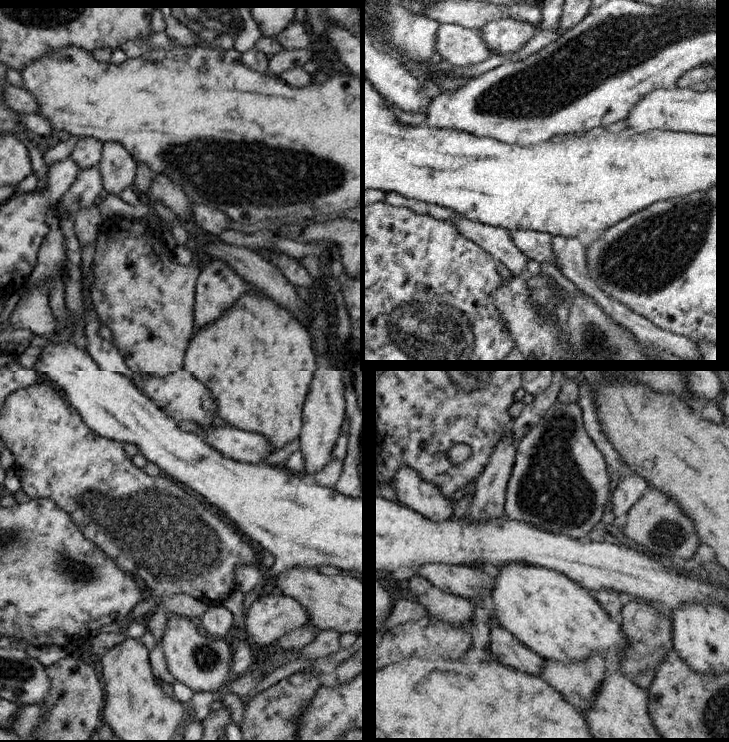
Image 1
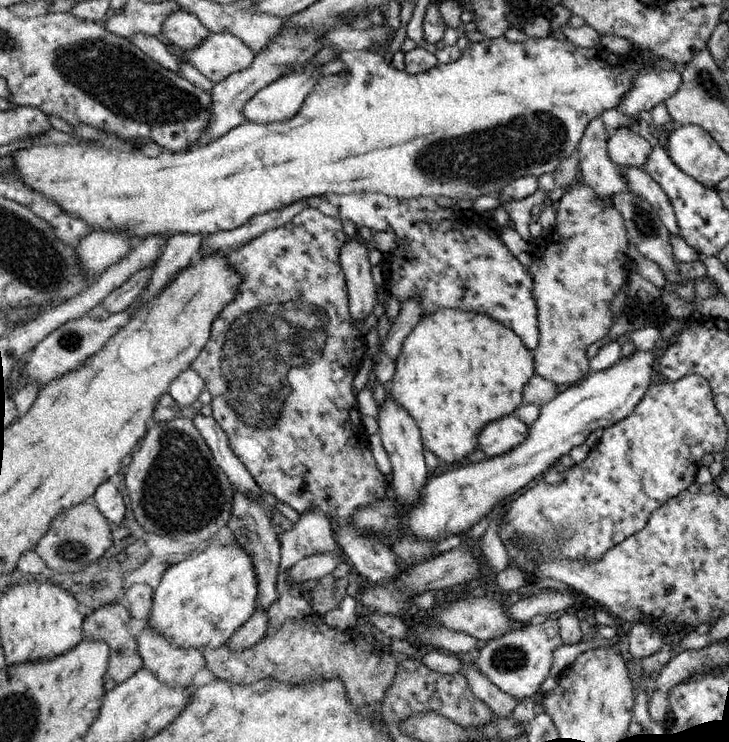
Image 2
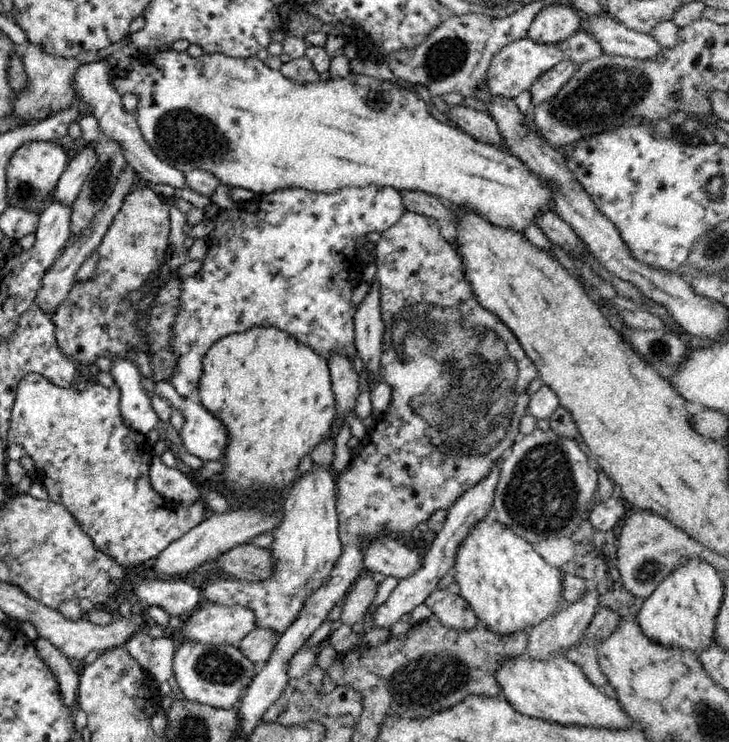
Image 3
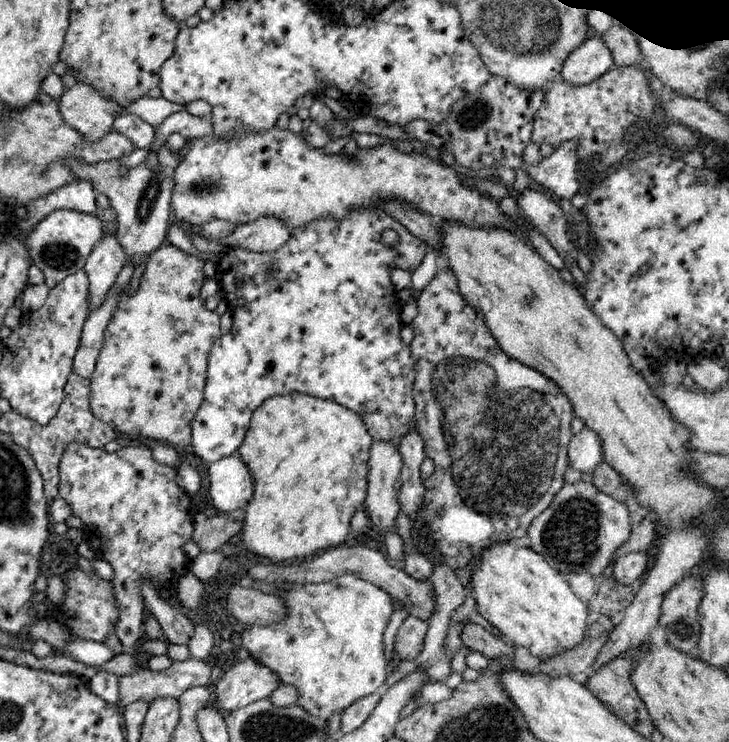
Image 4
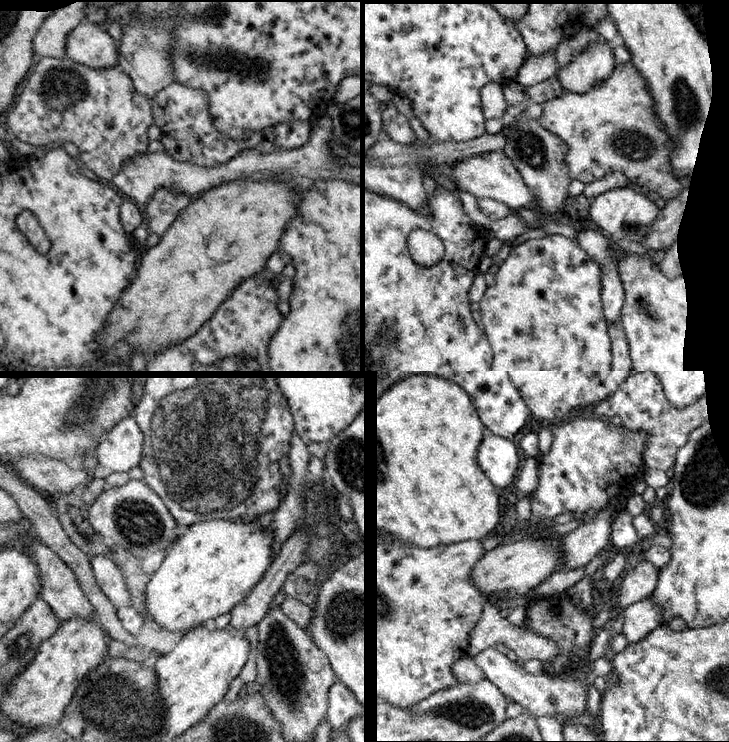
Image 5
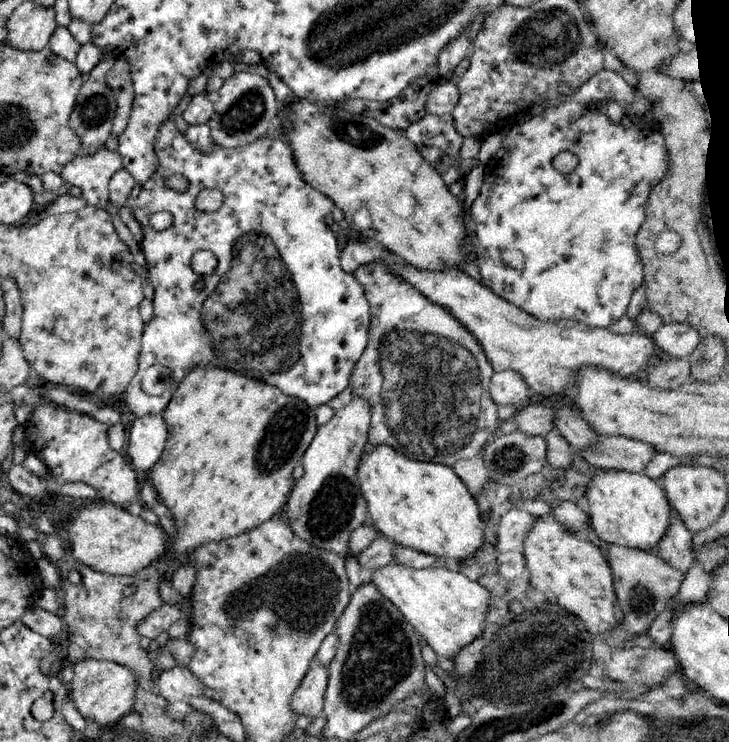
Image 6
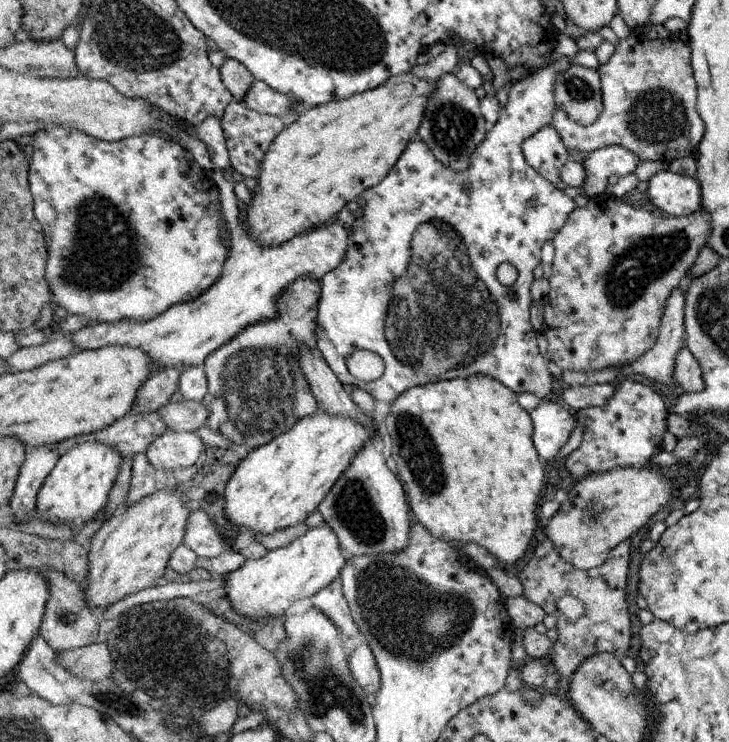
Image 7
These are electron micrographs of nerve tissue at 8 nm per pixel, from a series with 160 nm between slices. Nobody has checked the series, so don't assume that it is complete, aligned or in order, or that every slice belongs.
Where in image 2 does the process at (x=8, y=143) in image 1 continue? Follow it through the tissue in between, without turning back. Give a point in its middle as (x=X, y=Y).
(x=695, y=150)

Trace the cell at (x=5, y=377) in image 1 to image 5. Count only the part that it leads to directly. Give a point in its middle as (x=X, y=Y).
(x=640, y=403)

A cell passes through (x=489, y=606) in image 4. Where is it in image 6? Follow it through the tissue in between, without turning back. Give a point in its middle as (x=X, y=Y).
(x=422, y=507)

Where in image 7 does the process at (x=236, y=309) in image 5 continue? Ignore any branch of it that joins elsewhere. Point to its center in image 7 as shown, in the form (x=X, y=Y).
(x=257, y=389)

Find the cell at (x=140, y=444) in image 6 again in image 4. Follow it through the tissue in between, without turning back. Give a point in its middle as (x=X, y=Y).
(x=229, y=481)

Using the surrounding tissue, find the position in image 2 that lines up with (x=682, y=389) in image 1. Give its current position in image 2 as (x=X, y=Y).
(x=55, y=398)

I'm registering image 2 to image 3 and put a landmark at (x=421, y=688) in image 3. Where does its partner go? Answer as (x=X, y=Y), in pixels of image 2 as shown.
(x=295, y=682)

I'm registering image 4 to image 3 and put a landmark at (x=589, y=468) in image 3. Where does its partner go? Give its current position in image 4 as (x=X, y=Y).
(x=625, y=516)

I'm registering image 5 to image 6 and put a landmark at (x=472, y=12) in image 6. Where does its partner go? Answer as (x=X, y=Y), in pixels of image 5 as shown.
(x=133, y=60)

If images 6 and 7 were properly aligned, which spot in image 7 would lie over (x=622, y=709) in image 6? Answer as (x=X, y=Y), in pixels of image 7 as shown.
(x=69, y=708)

